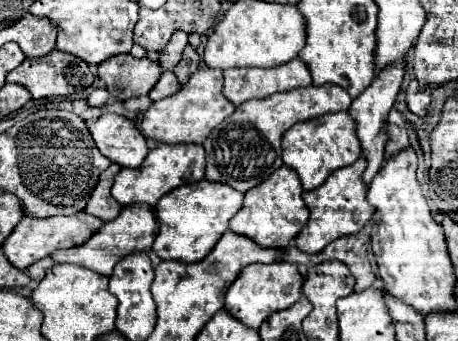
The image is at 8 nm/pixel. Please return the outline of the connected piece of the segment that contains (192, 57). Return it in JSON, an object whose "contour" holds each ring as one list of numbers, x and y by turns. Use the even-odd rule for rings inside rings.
{"contour":[[188,46,188,48,184,50,182,62,178,62,178,66,174,68,174,74,176,74,176,78,178,78,178,82,180,82,182,86,184,86,184,84,188,82,188,78,198,70,198,64,200,64,198,52,196,52,192,46]]}

